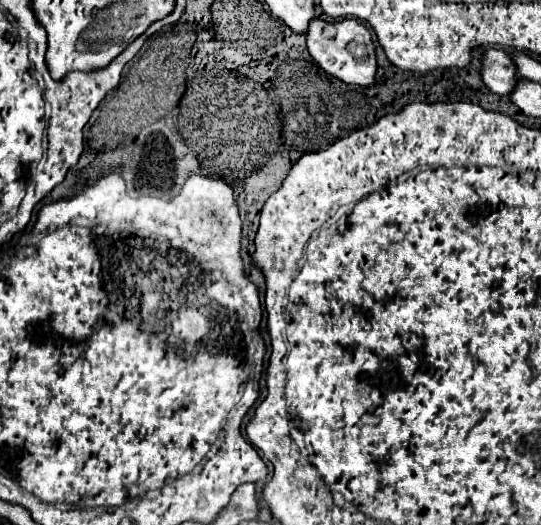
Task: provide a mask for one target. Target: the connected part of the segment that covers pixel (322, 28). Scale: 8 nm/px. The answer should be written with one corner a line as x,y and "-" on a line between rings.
314,18
308,28
308,50
314,62
330,76
338,78
344,84
356,84
370,88
376,82
376,50
372,44
370,30
356,20
342,20
338,24
324,22

